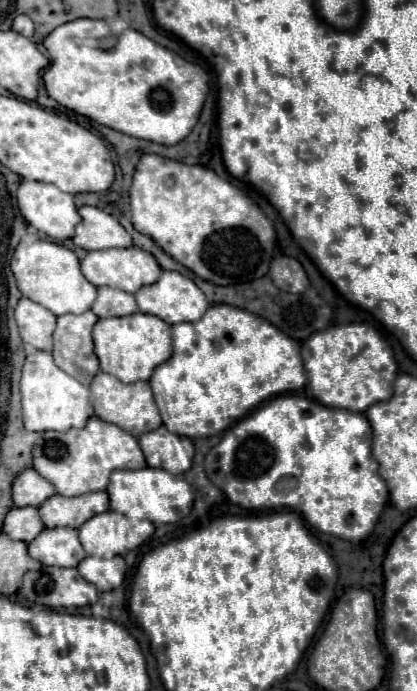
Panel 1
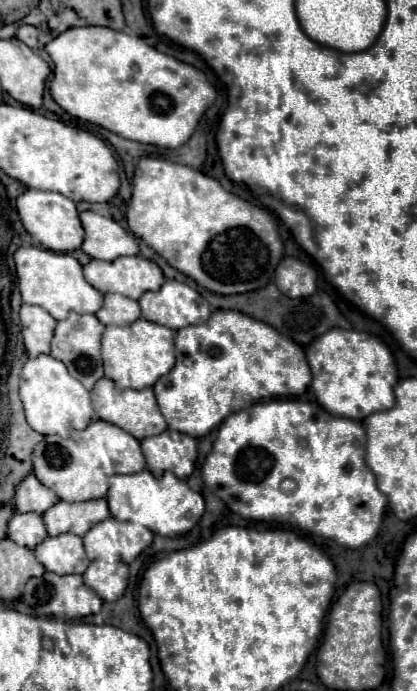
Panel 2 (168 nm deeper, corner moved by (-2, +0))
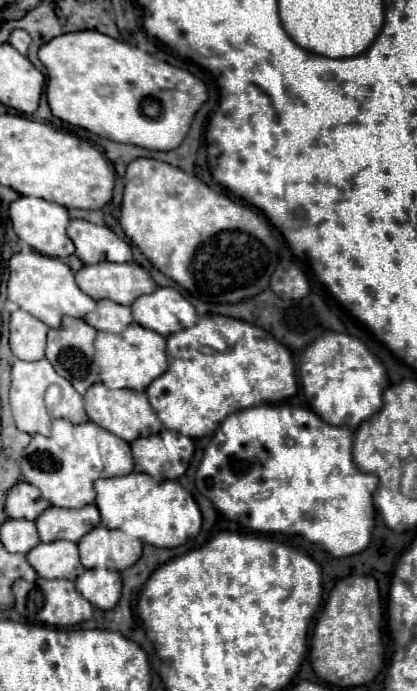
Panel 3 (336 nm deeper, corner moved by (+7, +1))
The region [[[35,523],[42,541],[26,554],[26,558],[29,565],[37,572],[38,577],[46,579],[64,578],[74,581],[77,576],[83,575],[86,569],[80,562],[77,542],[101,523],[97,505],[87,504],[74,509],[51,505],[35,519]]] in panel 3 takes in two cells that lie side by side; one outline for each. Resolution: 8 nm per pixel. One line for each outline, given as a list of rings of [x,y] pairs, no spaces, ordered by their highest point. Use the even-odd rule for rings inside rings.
[[[95,504],[74,509],[51,505],[35,523],[42,542],[62,539],[77,543],[92,528],[99,526],[101,518]]]
[[[70,540],[41,541],[26,558],[41,578],[74,581],[86,570],[80,562],[77,543]]]

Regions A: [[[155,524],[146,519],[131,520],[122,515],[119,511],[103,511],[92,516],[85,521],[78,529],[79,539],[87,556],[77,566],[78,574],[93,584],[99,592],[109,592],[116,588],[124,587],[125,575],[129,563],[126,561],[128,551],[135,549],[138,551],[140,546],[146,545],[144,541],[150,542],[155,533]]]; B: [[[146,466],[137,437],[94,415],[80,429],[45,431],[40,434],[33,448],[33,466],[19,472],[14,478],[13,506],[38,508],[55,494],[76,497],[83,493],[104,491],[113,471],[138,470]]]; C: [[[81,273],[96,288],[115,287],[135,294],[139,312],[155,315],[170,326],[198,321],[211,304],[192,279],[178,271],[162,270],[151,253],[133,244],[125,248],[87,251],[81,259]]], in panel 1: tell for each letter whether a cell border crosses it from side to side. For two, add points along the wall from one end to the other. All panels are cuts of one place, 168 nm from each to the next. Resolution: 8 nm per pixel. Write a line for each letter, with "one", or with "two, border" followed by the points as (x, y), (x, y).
A: two, border (87, 556), (112, 557), (114, 555), (122, 555), (125, 557)
B: two, border (32, 468), (35, 468), (53, 486), (57, 493)
C: two, border (163, 270), (152, 284), (144, 285), (134, 293)

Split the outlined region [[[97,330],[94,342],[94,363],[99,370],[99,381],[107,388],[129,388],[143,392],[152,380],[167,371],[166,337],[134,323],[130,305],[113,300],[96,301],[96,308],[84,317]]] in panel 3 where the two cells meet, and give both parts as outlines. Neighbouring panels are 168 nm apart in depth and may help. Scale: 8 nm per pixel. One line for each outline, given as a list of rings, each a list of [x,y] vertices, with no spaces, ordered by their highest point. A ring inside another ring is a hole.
[[[113,300],[96,301],[96,308],[84,317],[87,324],[97,331],[123,332],[134,323],[130,305],[119,304]]]
[[[131,323],[123,332],[97,331],[94,349],[99,381],[107,388],[129,388],[143,392],[150,387],[152,380],[167,371],[166,337],[136,323]]]

